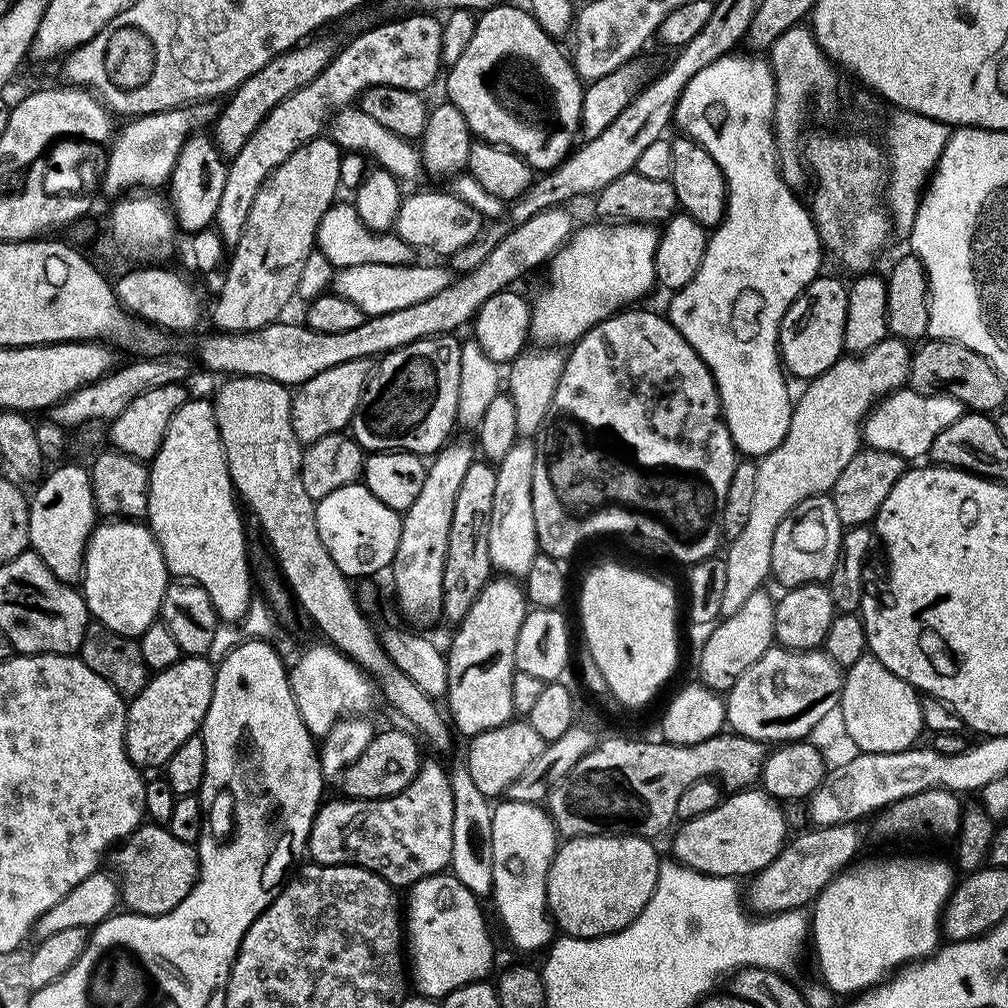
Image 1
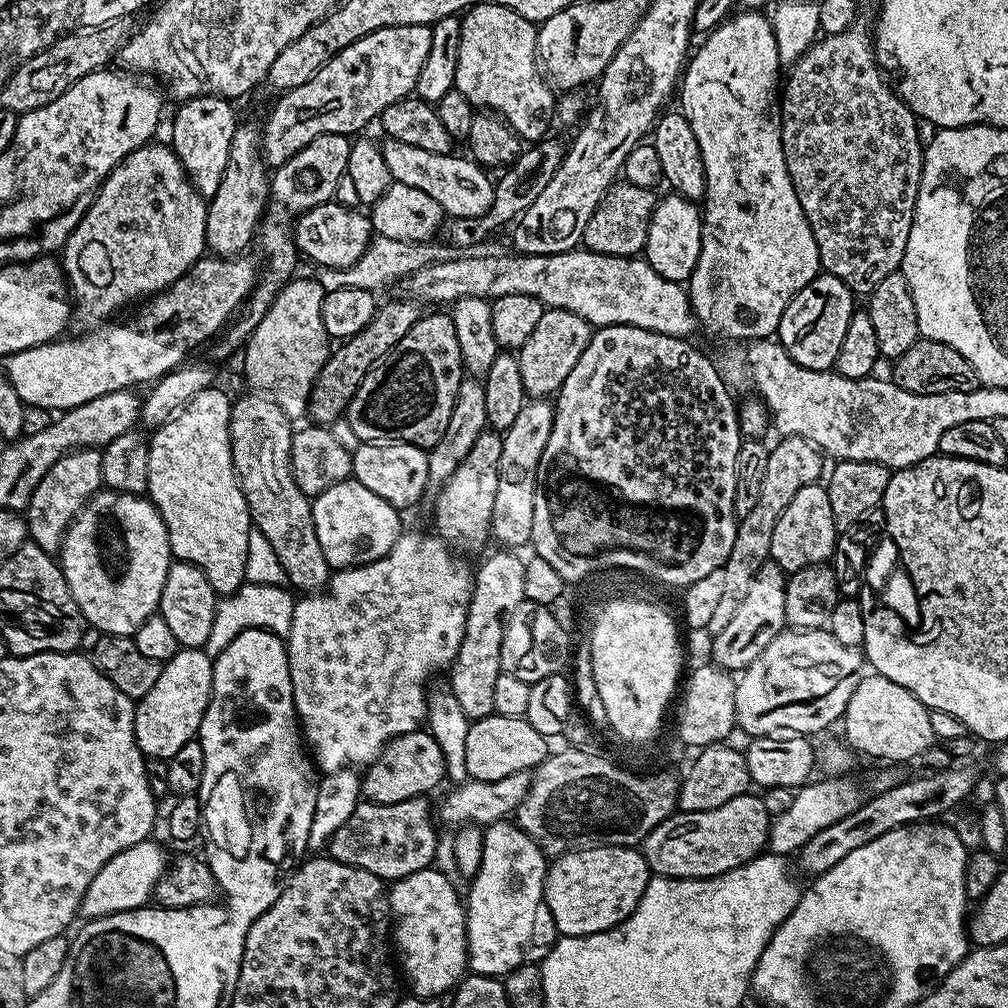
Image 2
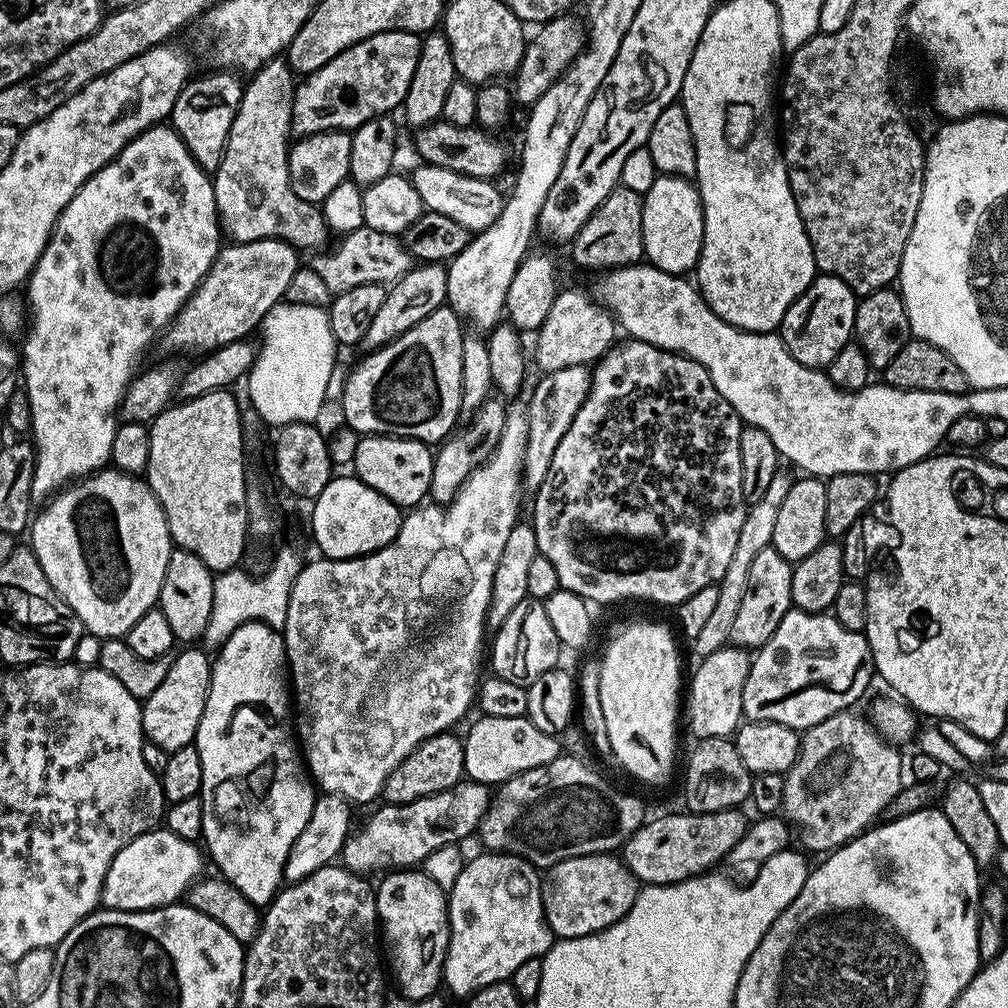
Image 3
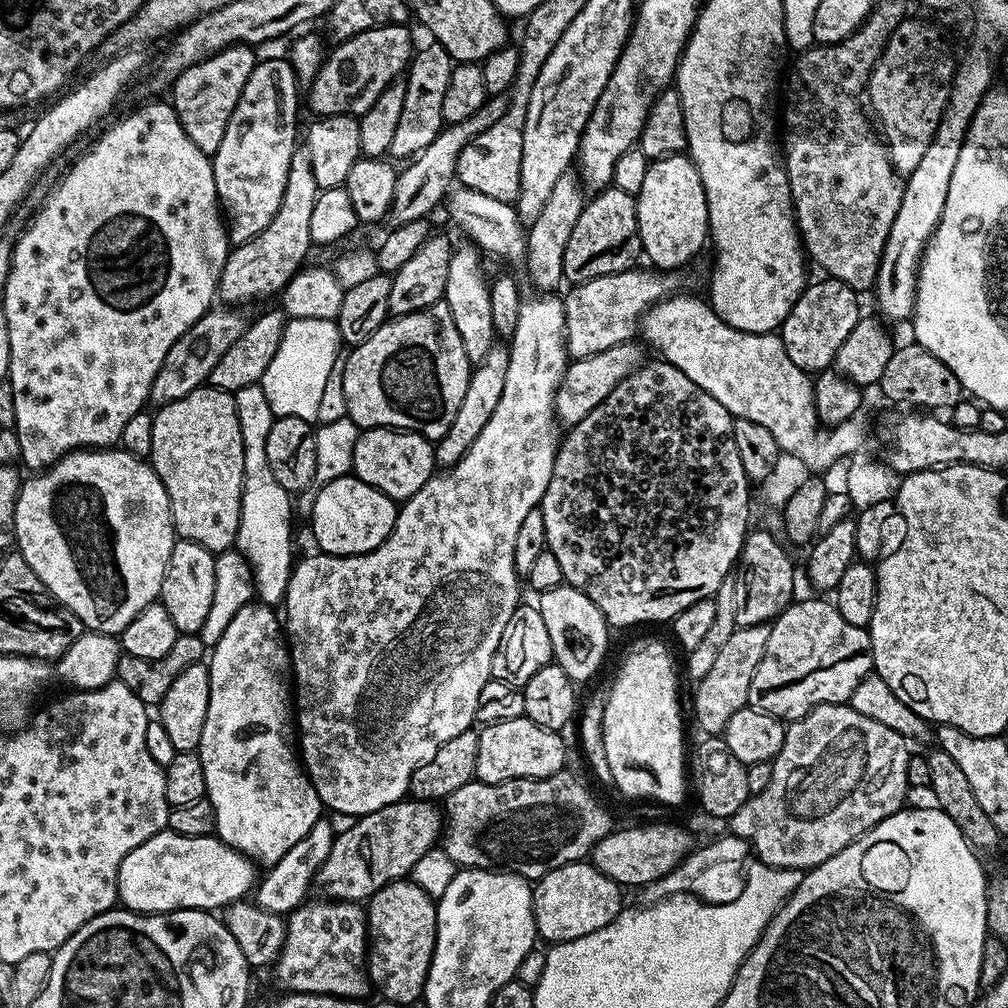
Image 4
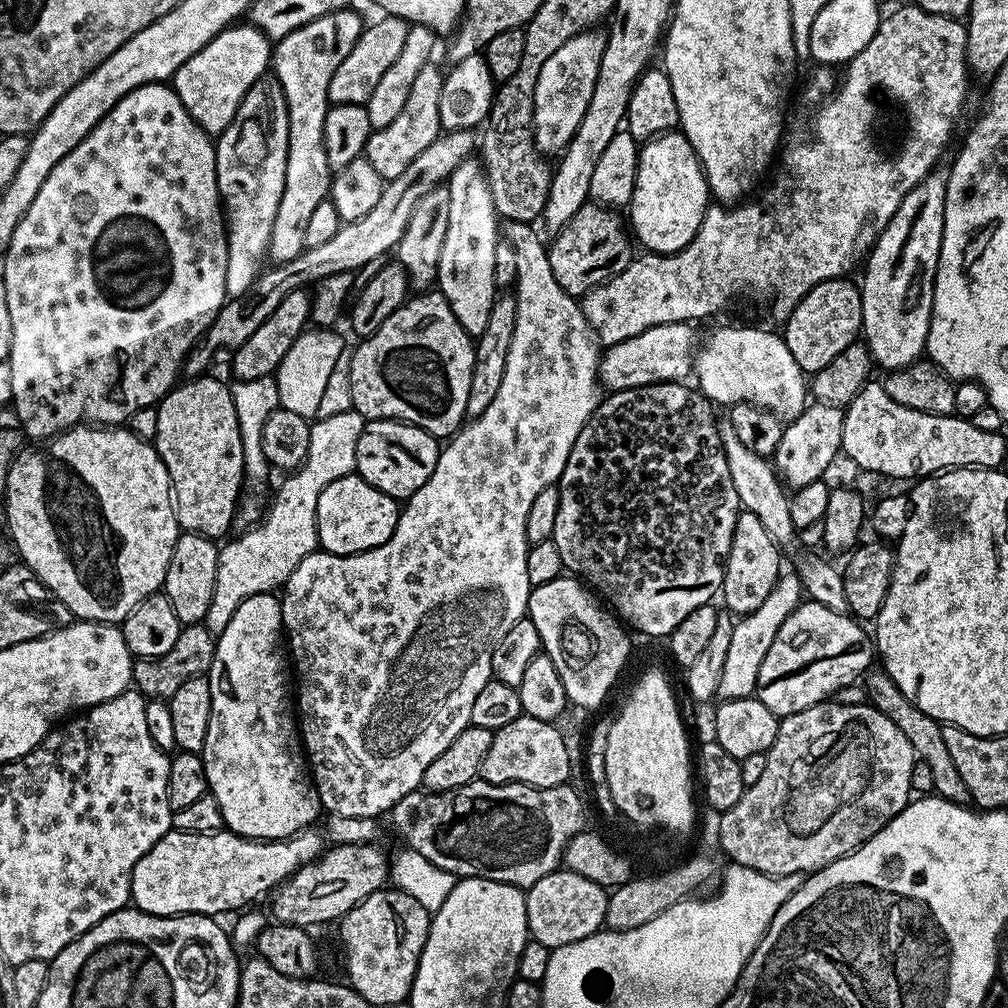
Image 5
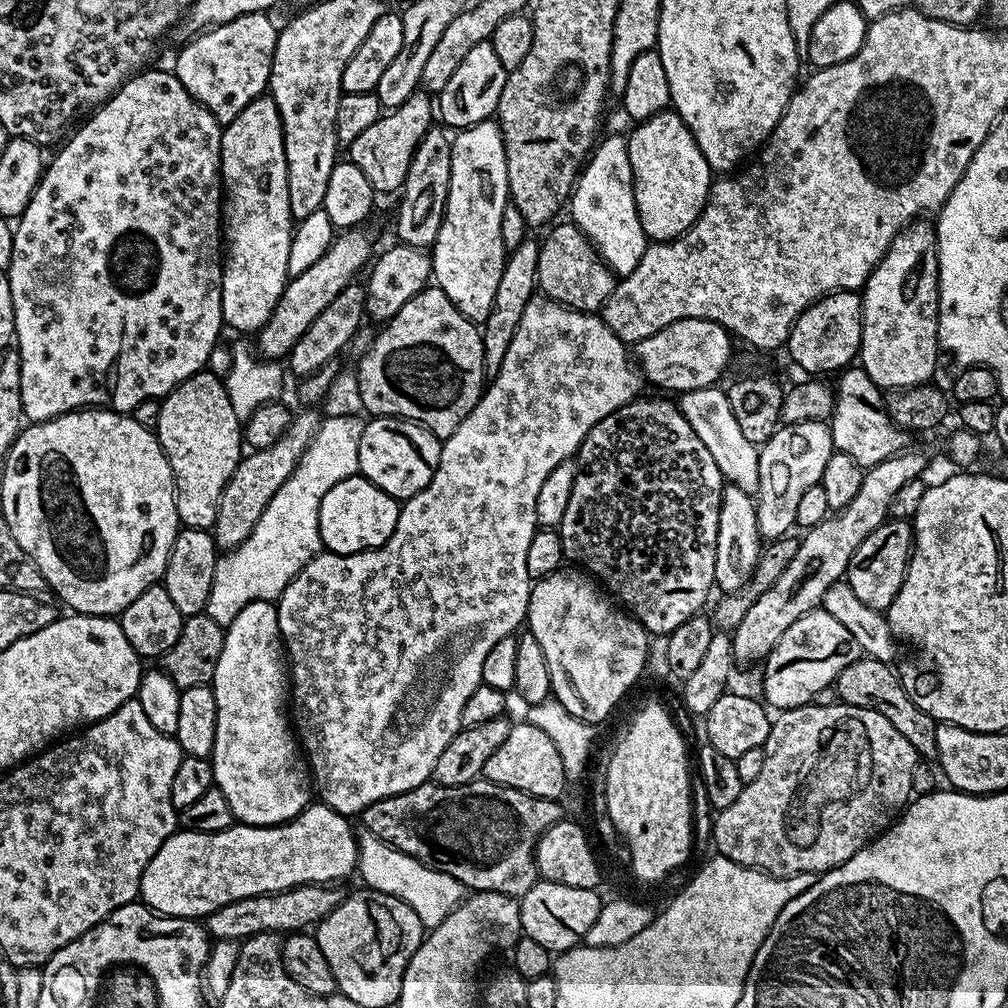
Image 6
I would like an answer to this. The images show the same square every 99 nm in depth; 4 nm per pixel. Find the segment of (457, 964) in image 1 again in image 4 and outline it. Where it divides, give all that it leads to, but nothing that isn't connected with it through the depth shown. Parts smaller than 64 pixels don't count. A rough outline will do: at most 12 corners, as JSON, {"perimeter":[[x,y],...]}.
{"perimeter":[[410,878],[366,904],[368,978],[424,995],[436,900]]}

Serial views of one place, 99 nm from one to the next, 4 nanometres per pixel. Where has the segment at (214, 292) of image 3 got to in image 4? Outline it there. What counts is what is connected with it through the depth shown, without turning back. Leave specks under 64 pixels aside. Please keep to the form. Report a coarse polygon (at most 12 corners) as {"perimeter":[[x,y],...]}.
{"perimeter":[[293,156],[270,226],[228,253],[225,305],[275,297],[305,267],[322,189]]}

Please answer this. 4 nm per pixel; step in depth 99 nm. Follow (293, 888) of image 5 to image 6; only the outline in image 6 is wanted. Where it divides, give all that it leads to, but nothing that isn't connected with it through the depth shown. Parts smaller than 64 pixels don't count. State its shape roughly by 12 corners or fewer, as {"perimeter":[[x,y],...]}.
{"perimeter":[[303,884],[230,902],[206,917],[216,940],[292,934],[340,905],[336,886]]}

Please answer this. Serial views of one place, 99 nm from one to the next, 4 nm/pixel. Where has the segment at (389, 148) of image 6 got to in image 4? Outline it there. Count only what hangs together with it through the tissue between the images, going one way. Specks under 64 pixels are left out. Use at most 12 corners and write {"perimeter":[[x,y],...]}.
{"perimeter":[[435,42],[413,55],[390,153],[415,157],[441,128],[454,61]]}

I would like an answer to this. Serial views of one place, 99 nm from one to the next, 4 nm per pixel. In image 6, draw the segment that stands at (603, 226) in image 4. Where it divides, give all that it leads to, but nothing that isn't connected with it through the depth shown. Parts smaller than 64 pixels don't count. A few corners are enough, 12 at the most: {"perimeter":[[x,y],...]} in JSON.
{"perimeter":[[576,224],[539,241],[539,291],[599,313],[617,275]]}

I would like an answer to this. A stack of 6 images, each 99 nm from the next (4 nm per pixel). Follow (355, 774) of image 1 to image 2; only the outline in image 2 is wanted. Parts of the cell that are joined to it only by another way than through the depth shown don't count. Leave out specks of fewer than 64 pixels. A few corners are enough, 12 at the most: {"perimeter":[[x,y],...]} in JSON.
{"perimeter":[[429,731],[385,744],[363,769],[370,804],[406,802],[445,783]]}

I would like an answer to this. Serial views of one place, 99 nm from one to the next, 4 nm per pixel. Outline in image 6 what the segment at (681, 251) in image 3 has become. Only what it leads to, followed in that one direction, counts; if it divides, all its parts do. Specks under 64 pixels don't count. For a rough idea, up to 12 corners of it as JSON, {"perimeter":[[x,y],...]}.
{"perimeter":[[674,110],[627,133],[638,218],[677,240],[712,167]]}

